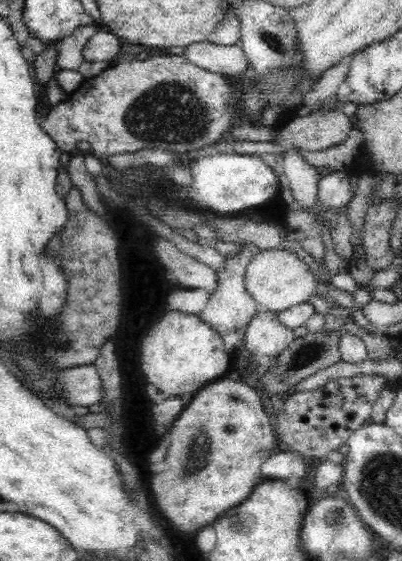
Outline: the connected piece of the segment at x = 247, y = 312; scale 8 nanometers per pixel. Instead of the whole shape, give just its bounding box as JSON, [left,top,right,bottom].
[199,243,261,332]

